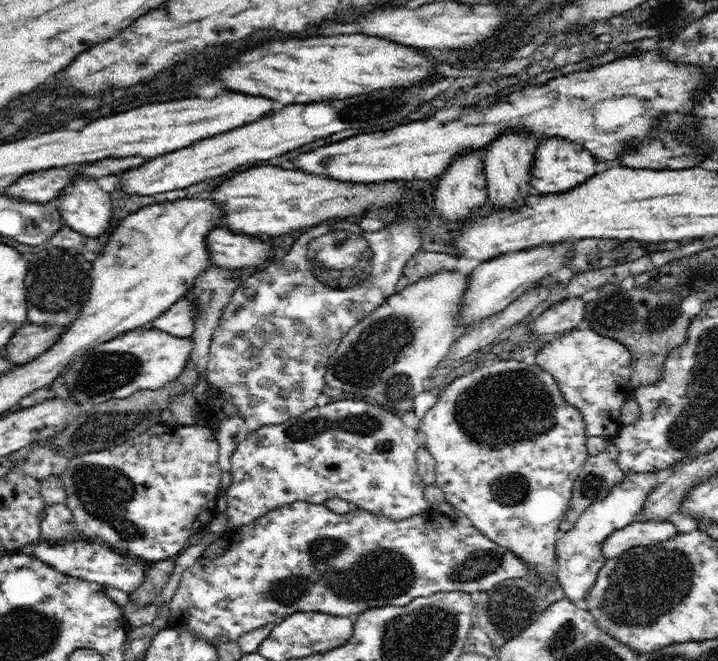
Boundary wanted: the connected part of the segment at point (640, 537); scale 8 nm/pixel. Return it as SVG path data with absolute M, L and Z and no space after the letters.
M636 520L615 530L601 544L601 553L605 560L619 557L635 546L654 544L671 539L678 531L670 521Z

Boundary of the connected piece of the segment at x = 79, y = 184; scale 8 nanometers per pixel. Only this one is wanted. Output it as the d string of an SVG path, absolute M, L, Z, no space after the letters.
M78 178L56 198L60 216L70 228L86 236L100 236L110 230L112 204L110 196L92 178Z

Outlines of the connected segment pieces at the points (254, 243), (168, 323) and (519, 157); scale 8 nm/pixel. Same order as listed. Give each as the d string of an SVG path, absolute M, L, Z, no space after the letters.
M228 228L212 230L212 234L208 234L208 248L212 262L222 268L255 267L272 256L270 242L262 242L256 236L248 238Z
M182 298L166 310L164 316L154 320L154 328L177 337L188 338L194 332L196 308L190 298Z
M504 132L488 144L484 150L485 175L487 180L487 194L495 208L511 208L516 210L526 202L530 192L530 166L534 162L534 154L540 138L527 132Z

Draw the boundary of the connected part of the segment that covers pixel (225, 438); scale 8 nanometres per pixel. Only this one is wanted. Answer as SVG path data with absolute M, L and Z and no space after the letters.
M240 416L228 417L220 421L215 431L219 445L218 464L222 472L229 472L232 468L232 454L238 444L248 438L250 431L245 419Z

